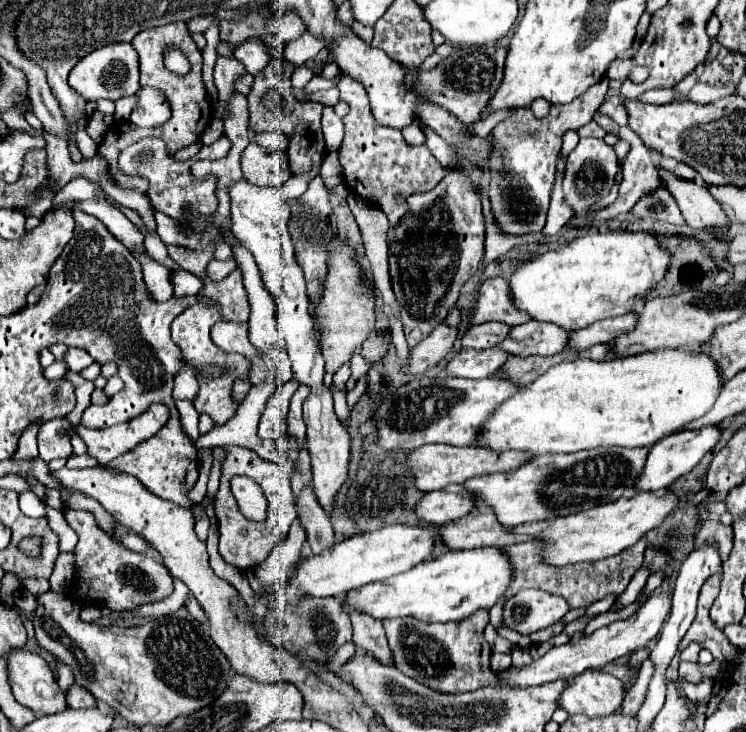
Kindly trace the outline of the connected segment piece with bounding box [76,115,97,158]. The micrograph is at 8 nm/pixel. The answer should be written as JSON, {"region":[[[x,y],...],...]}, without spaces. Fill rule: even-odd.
{"region":[[[87,116],[78,120],[78,131],[76,133],[78,148],[85,154],[85,158],[91,158],[97,152],[97,144],[86,133]]]}

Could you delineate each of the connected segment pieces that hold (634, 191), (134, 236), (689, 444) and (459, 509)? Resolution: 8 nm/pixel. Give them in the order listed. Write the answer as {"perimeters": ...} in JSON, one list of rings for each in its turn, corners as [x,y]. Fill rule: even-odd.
{"perimeters":[[[[595,112],[595,116],[593,116],[593,120],[595,120],[603,130],[607,130],[607,133],[617,134],[621,140],[629,140],[633,148],[630,148],[627,158],[625,158],[625,162],[623,162],[623,178],[621,178],[621,186],[619,186],[619,198],[615,200],[615,204],[613,204],[613,206],[607,206],[607,208],[603,208],[603,210],[599,210],[595,216],[575,216],[571,222],[573,222],[573,224],[579,224],[579,226],[583,226],[583,224],[587,224],[587,222],[605,222],[605,220],[615,218],[617,214],[629,212],[629,210],[637,204],[639,198],[643,198],[645,194],[649,194],[649,190],[657,190],[657,186],[665,186],[665,182],[663,182],[661,176],[659,176],[657,166],[655,166],[653,160],[651,160],[651,152],[645,148],[645,144],[641,142],[641,138],[639,138],[633,130],[629,130],[629,126],[621,128],[621,126],[617,126],[611,118],[605,118],[605,116],[597,114],[597,112]]],[[[95,198],[91,202],[79,202],[79,208],[87,214],[97,216],[107,230],[119,238],[127,248],[131,250],[139,250],[139,246],[143,246],[143,234],[113,206],[109,206],[103,198]]],[[[707,426],[701,430],[683,430],[683,432],[665,436],[661,442],[657,442],[657,446],[649,450],[645,470],[641,472],[641,478],[637,478],[635,490],[655,492],[655,490],[663,490],[671,486],[679,476],[687,474],[703,458],[703,454],[709,452],[717,444],[717,440],[719,440],[717,426]]],[[[449,484],[441,490],[425,494],[413,510],[421,522],[429,526],[443,526],[445,522],[461,518],[461,514],[469,514],[473,506],[473,496],[461,488],[461,484]]]]}

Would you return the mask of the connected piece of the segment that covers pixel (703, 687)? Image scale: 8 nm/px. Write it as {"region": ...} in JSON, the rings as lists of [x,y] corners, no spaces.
{"region":[[[701,680],[699,684],[687,684],[687,682],[681,682],[681,688],[685,692],[685,696],[697,704],[697,706],[705,706],[709,702],[709,696],[711,696],[711,690],[713,690],[713,680]]]}

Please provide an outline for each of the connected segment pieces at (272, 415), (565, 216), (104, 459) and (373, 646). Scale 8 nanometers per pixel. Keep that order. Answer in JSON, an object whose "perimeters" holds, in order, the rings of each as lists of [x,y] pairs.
{"perimeters":[[[[289,380],[287,384],[279,386],[273,396],[267,402],[267,408],[263,412],[259,425],[258,435],[261,438],[269,438],[269,440],[277,440],[287,432],[287,412],[289,412],[289,402],[291,396],[295,394],[295,390],[299,388],[299,384],[295,380]]],[[[559,154],[559,158],[557,158],[557,178],[555,178],[555,184],[553,184],[553,194],[551,194],[551,206],[549,206],[549,212],[547,212],[547,224],[543,228],[543,232],[549,234],[549,236],[559,232],[575,216],[575,212],[569,210],[569,206],[565,206],[565,196],[563,196],[563,190],[561,190],[563,170],[565,170],[565,162],[563,162],[563,156]]],[[[153,404],[149,406],[149,410],[145,410],[145,414],[139,414],[137,418],[121,426],[92,430],[80,423],[75,428],[77,434],[85,440],[89,454],[95,456],[99,464],[109,464],[113,458],[133,450],[133,446],[157,434],[159,428],[165,424],[165,420],[168,420],[169,415],[165,404]]],[[[359,612],[351,614],[351,622],[353,622],[353,642],[357,650],[371,654],[373,658],[379,658],[379,662],[393,664],[393,652],[389,650],[383,624]]]]}

